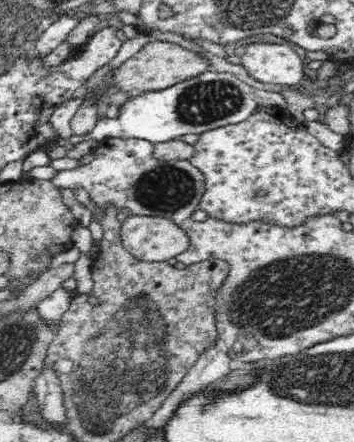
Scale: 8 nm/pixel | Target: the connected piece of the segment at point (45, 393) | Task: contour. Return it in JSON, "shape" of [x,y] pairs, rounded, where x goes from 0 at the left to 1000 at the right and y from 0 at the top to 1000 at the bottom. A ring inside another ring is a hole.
{"shape":[[[144,833],[124,837],[107,860],[102,860],[102,878],[96,887],[107,891],[107,910],[119,914],[119,932],[124,946],[153,959],[153,964],[175,964],[181,955],[181,923],[175,923],[175,878],[164,869],[164,860],[147,851]]]}

